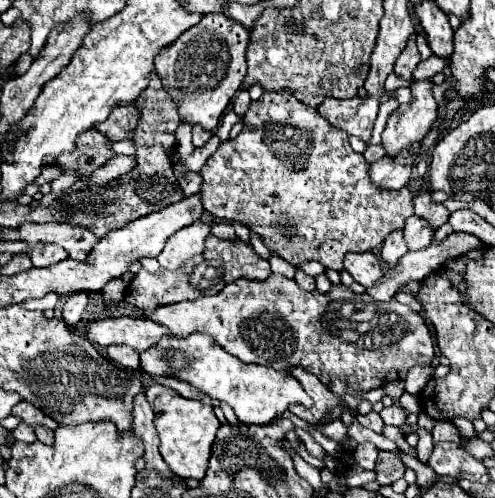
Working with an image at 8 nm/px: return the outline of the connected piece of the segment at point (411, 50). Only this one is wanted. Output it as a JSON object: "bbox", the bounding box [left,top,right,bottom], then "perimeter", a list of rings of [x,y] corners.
{"bbox":[394,33,420,79],"perimeter":[[[412,33],[408,38],[407,45],[400,53],[400,57],[394,63],[394,75],[400,79],[412,79],[412,71],[420,63],[420,55],[416,47],[417,34]]]}

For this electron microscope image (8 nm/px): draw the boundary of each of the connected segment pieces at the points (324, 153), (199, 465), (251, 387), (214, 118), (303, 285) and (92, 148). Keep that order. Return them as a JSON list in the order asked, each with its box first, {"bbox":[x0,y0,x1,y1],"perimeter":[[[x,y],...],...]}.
[{"bbox":[200,89,414,271],"perimeter":[[[280,89],[280,91],[264,91],[264,95],[258,99],[258,101],[252,101],[246,115],[242,117],[242,123],[244,123],[244,129],[240,131],[240,135],[236,139],[228,139],[224,141],[218,151],[206,161],[206,165],[202,167],[200,175],[204,179],[202,183],[202,189],[200,189],[200,197],[202,197],[202,205],[206,211],[210,211],[212,215],[216,215],[218,219],[226,219],[226,221],[238,221],[242,225],[246,225],[248,229],[256,231],[266,247],[270,251],[276,251],[282,259],[286,259],[288,263],[292,263],[294,267],[298,267],[302,261],[318,261],[322,263],[324,267],[328,269],[336,269],[336,271],[342,271],[342,261],[344,261],[344,255],[348,251],[352,253],[364,253],[364,251],[372,251],[376,249],[378,245],[384,243],[384,239],[390,235],[390,231],[396,231],[396,229],[404,229],[404,221],[406,217],[414,215],[412,211],[412,191],[408,187],[402,187],[398,191],[384,191],[384,189],[378,189],[372,185],[370,177],[368,177],[368,163],[362,155],[354,153],[354,149],[350,147],[348,143],[348,135],[336,127],[332,127],[328,121],[324,121],[318,111],[314,107],[308,107],[304,103],[300,103],[296,99],[296,95],[288,89]]]},{"bbox":[146,385,220,479],"perimeter":[[[164,385],[146,387],[146,399],[154,411],[154,425],[160,435],[160,453],[168,467],[182,475],[184,479],[202,479],[208,469],[208,461],[212,455],[212,445],[216,441],[216,433],[220,429],[220,421],[214,415],[214,407],[204,405],[202,401],[190,401],[178,395],[174,389]]]},{"bbox":[140,333,312,425],"perimeter":[[[192,333],[182,339],[164,335],[156,345],[140,353],[140,369],[150,377],[174,377],[186,381],[208,397],[228,403],[242,423],[264,425],[286,411],[290,403],[300,403],[304,407],[312,405],[312,399],[288,371],[274,371],[264,365],[246,365],[238,357],[226,353],[220,345],[212,343],[206,335]]]},{"bbox":[154,13,248,131],"perimeter":[[[212,13],[204,15],[202,21],[192,27],[192,31],[184,31],[176,43],[160,49],[154,59],[154,67],[162,79],[164,91],[168,91],[172,103],[178,107],[182,123],[190,123],[192,127],[200,125],[206,131],[214,131],[218,127],[220,115],[224,113],[234,93],[242,87],[246,77],[248,43],[248,29],[224,17],[222,13]]]},{"bbox":[296,269,316,291],"perimeter":[[[296,269],[296,283],[300,285],[300,289],[304,289],[304,291],[312,291],[312,289],[316,289],[316,285],[314,285],[314,277],[310,277],[310,275],[306,275],[302,269]]]},{"bbox":[58,129,114,181],"perimeter":[[[95,129],[81,133],[77,139],[78,149],[72,155],[60,155],[58,167],[60,171],[76,173],[78,181],[88,179],[96,169],[104,167],[108,159],[114,157],[112,141],[106,139]]]}]

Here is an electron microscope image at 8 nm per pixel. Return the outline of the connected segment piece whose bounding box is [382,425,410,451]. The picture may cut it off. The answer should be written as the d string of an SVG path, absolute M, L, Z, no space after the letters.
M386 425L386 427L384 427L384 431L382 431L382 435L384 435L384 437L388 437L388 439L392 439L392 441L394 441L396 445L400 445L404 451L410 447L410 445L402 439L402 431L400 431L400 429L396 429L396 427L388 427L388 425Z

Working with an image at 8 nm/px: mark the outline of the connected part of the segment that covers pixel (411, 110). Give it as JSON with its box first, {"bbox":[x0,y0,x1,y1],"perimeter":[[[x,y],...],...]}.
{"bbox":[382,81,438,157],"perimeter":[[[416,81],[410,85],[410,89],[414,101],[400,105],[390,115],[382,133],[382,147],[386,149],[386,157],[398,157],[404,149],[412,153],[416,147],[420,147],[422,137],[436,121],[438,103],[432,97],[432,83]]]}

